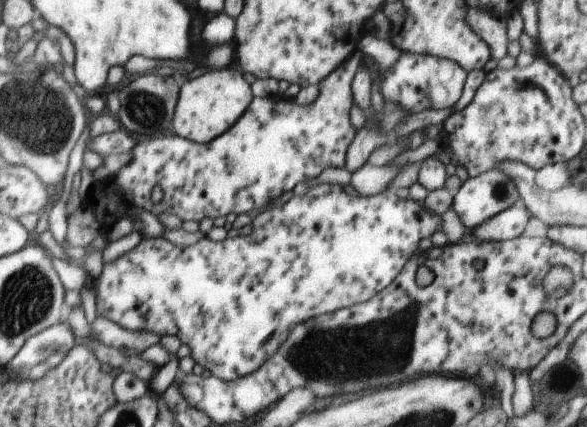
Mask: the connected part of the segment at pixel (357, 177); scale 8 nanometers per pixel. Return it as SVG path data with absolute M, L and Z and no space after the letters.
M368 162L363 167L351 173L351 186L363 197L373 197L389 190L389 183L399 175L406 165L391 166L386 163L375 166Z

